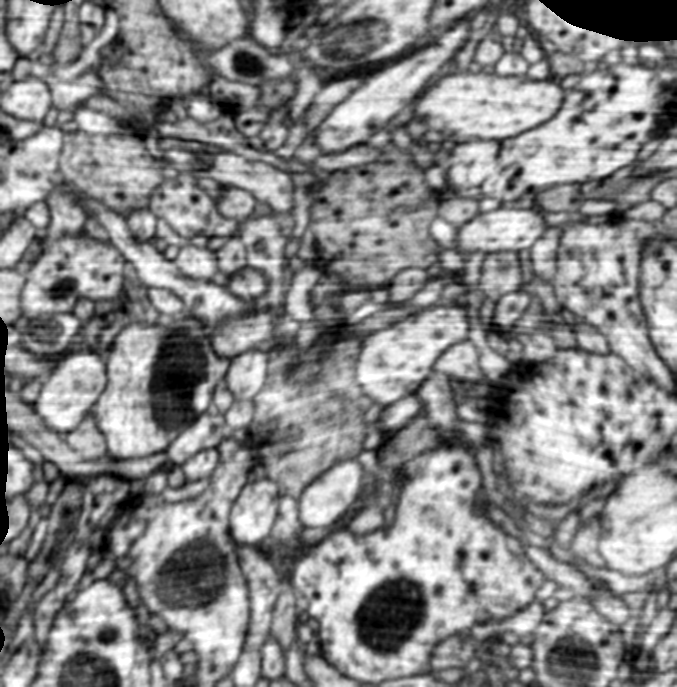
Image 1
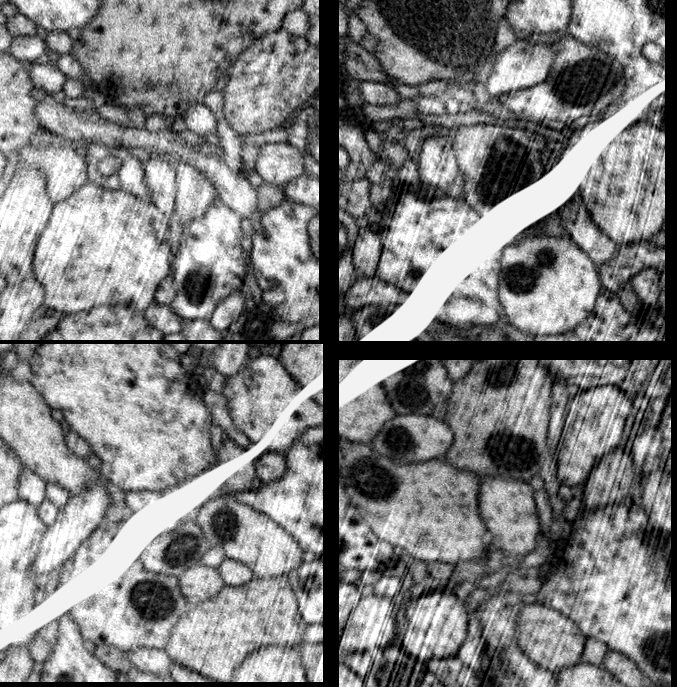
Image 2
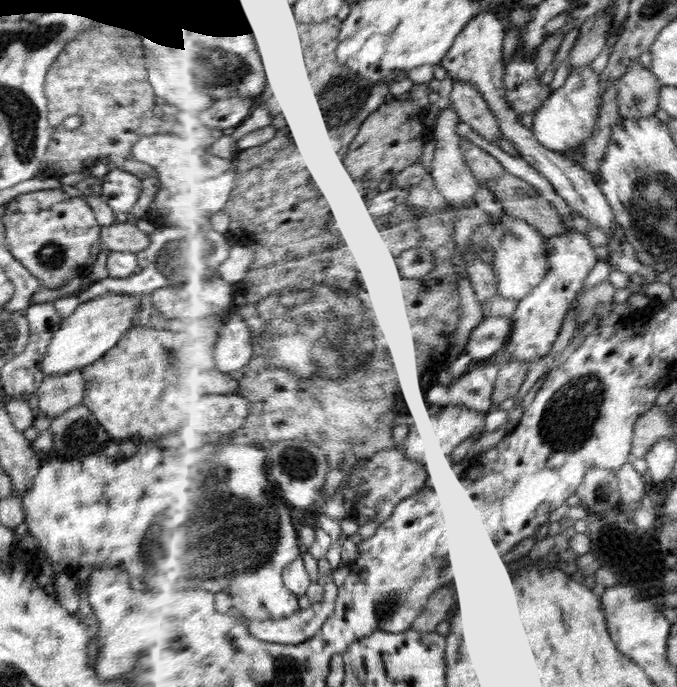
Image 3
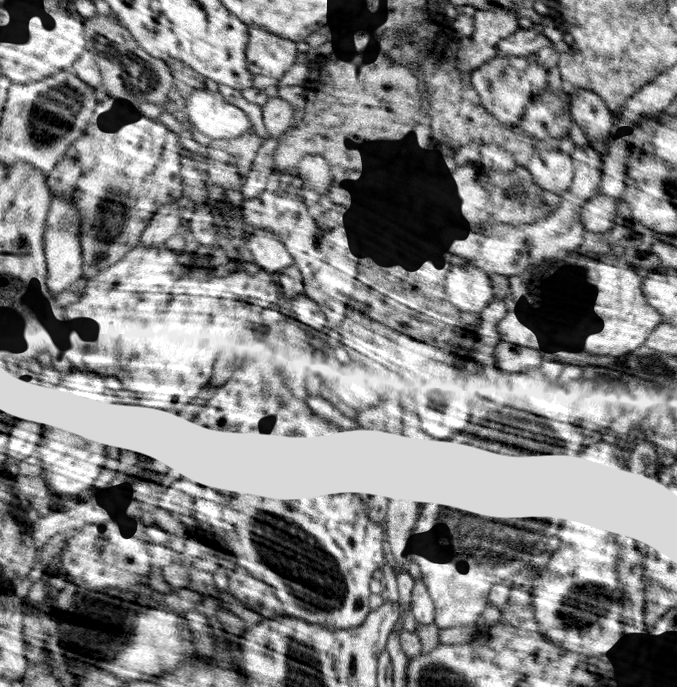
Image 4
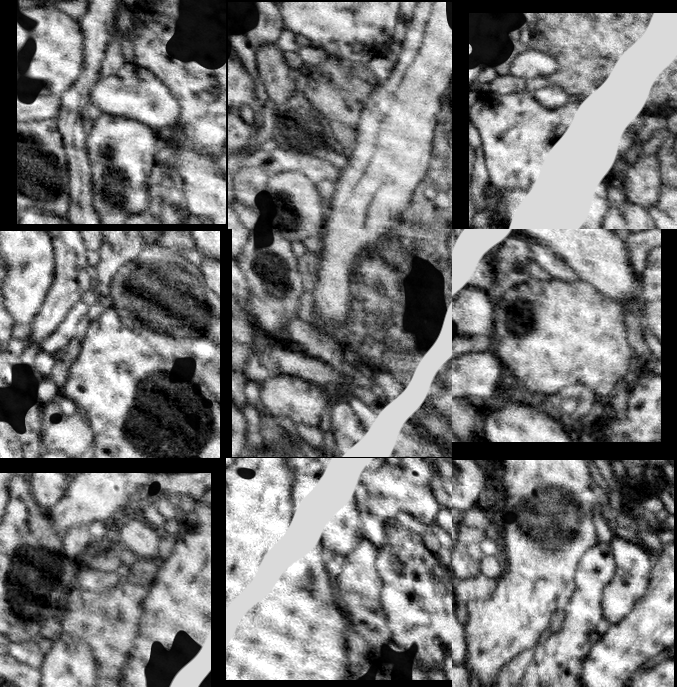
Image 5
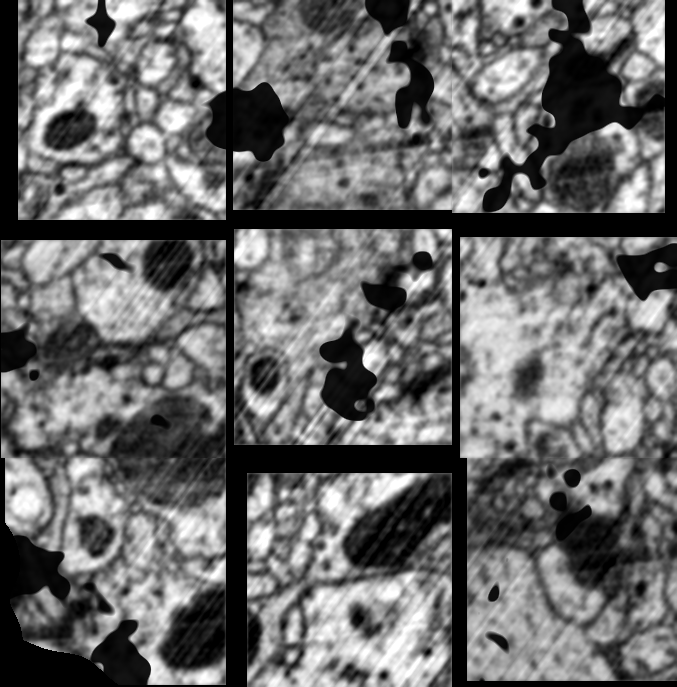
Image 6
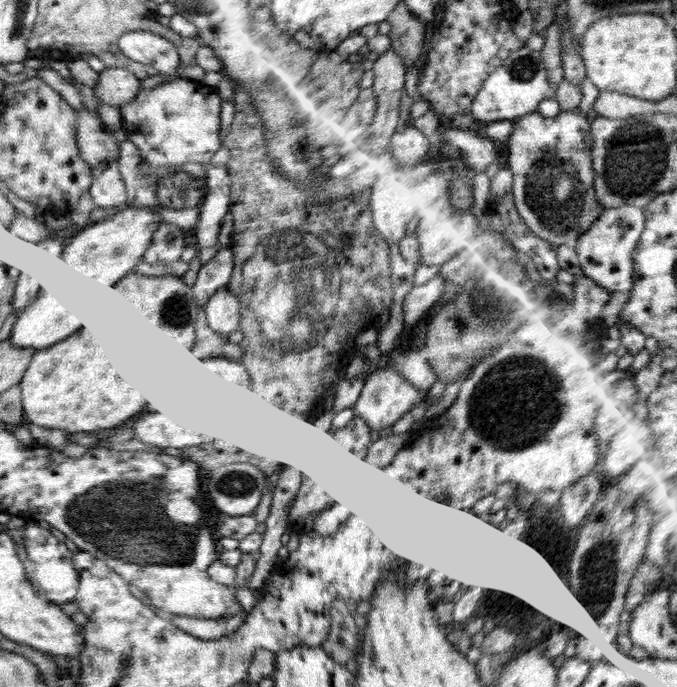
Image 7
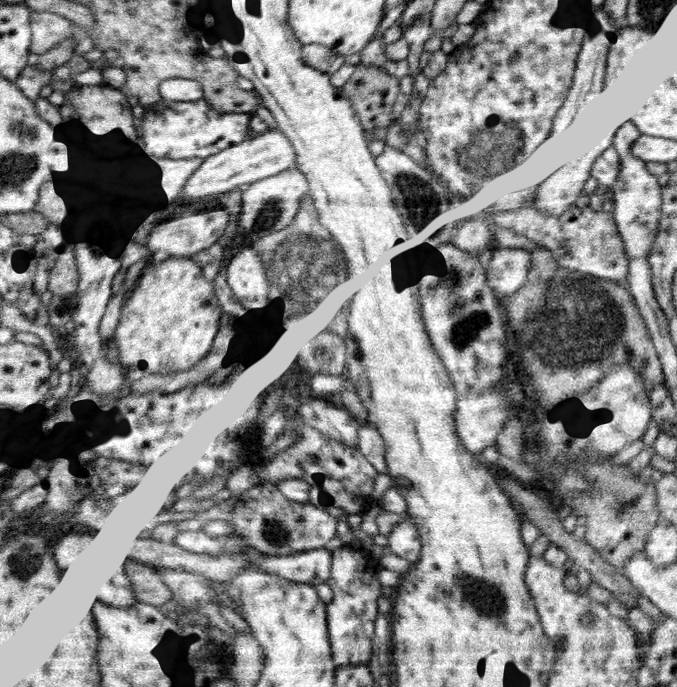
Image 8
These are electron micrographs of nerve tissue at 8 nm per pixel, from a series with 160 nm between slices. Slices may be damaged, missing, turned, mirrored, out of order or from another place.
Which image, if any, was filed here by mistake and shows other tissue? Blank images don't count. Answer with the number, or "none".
2

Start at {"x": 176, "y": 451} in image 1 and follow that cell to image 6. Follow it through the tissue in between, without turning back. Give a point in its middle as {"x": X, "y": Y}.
{"x": 210, "y": 295}

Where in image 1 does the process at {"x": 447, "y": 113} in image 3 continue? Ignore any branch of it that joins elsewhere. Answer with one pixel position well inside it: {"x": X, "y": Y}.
{"x": 407, "y": 282}

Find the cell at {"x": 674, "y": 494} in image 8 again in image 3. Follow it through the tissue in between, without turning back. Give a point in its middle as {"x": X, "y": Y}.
{"x": 652, "y": 426}

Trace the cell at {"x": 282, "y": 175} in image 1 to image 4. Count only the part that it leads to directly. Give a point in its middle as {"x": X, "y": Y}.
{"x": 491, "y": 25}

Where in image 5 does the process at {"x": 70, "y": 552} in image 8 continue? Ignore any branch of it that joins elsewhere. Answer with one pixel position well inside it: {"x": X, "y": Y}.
{"x": 631, "y": 562}

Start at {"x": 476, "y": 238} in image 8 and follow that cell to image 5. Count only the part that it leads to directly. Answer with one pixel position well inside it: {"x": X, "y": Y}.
{"x": 248, "y": 184}

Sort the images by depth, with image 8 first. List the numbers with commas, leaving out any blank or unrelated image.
8, 5, 7, 3, 6, 4, 1

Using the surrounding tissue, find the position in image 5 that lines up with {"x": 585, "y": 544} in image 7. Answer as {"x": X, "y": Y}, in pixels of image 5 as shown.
{"x": 57, "y": 554}

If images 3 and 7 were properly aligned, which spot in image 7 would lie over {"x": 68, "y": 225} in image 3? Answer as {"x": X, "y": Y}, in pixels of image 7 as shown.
{"x": 50, "y": 129}

